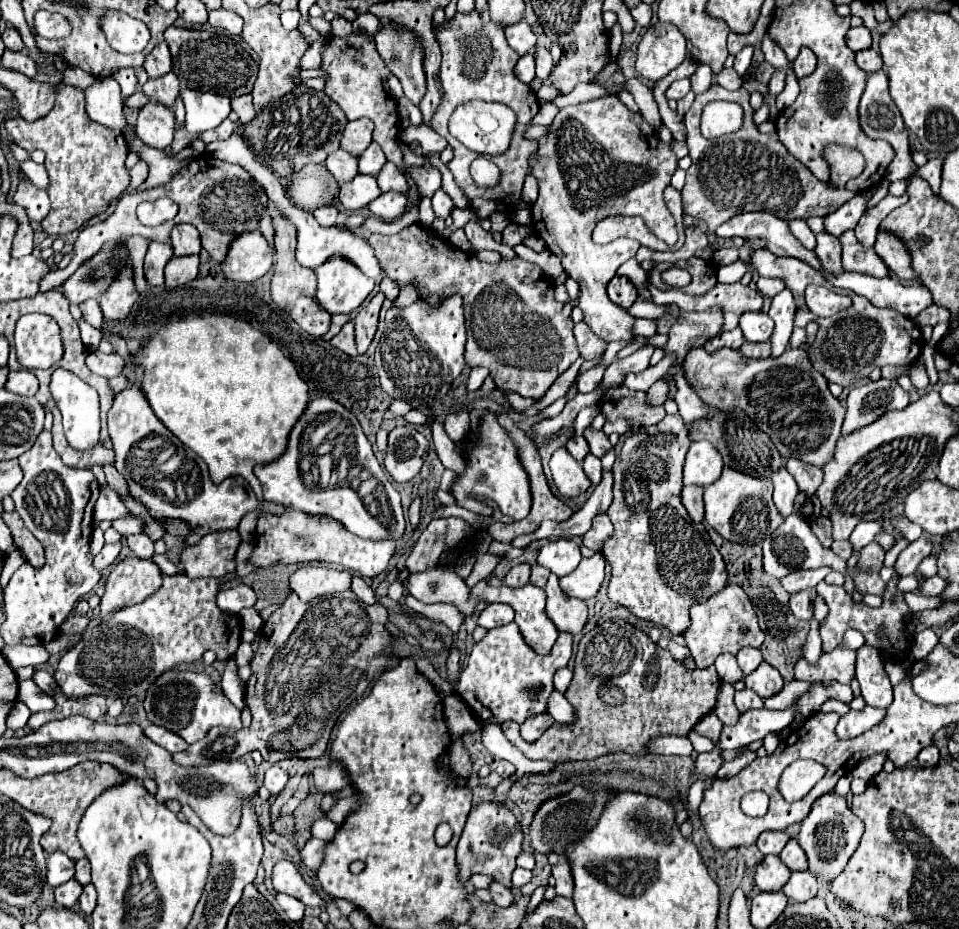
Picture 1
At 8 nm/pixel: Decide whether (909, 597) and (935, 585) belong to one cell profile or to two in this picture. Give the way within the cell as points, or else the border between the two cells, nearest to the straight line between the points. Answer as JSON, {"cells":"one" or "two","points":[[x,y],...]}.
{"cells":"two","points":[[919,590],[920,594],[926,597],[943,595]]}

